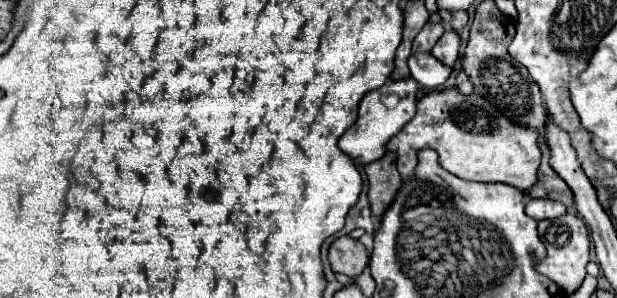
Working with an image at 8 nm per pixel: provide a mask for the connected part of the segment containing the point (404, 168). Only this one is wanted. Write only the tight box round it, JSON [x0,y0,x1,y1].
[387,88,541,190]

